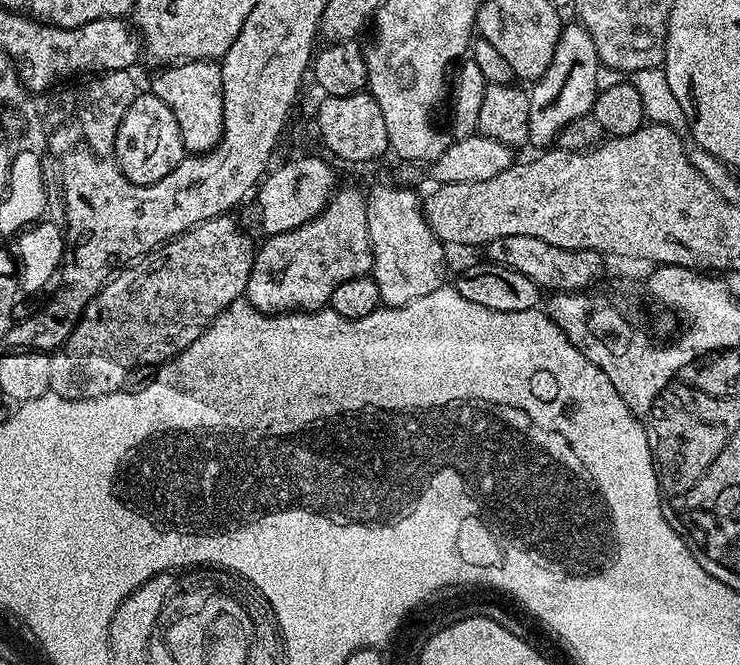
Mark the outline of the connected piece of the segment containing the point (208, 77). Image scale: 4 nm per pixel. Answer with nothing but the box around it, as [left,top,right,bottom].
[151,60,224,153]

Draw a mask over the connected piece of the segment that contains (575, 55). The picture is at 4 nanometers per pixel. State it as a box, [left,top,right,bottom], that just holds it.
[528,22,600,148]

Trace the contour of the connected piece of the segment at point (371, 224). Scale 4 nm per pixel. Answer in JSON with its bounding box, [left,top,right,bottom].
[366,184,446,308]

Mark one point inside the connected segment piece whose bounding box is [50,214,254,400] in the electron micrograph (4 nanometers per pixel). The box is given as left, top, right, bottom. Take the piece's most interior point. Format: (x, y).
(147, 313)

